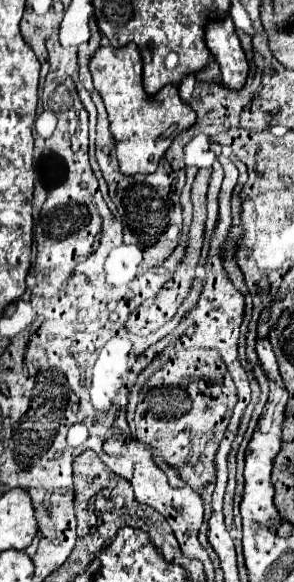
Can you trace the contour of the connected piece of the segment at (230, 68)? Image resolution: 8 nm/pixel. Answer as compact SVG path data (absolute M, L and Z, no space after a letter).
M230 17L214 21L206 27L206 43L216 57L222 71L222 85L228 89L242 89L248 77L248 61L236 37L236 29Z

